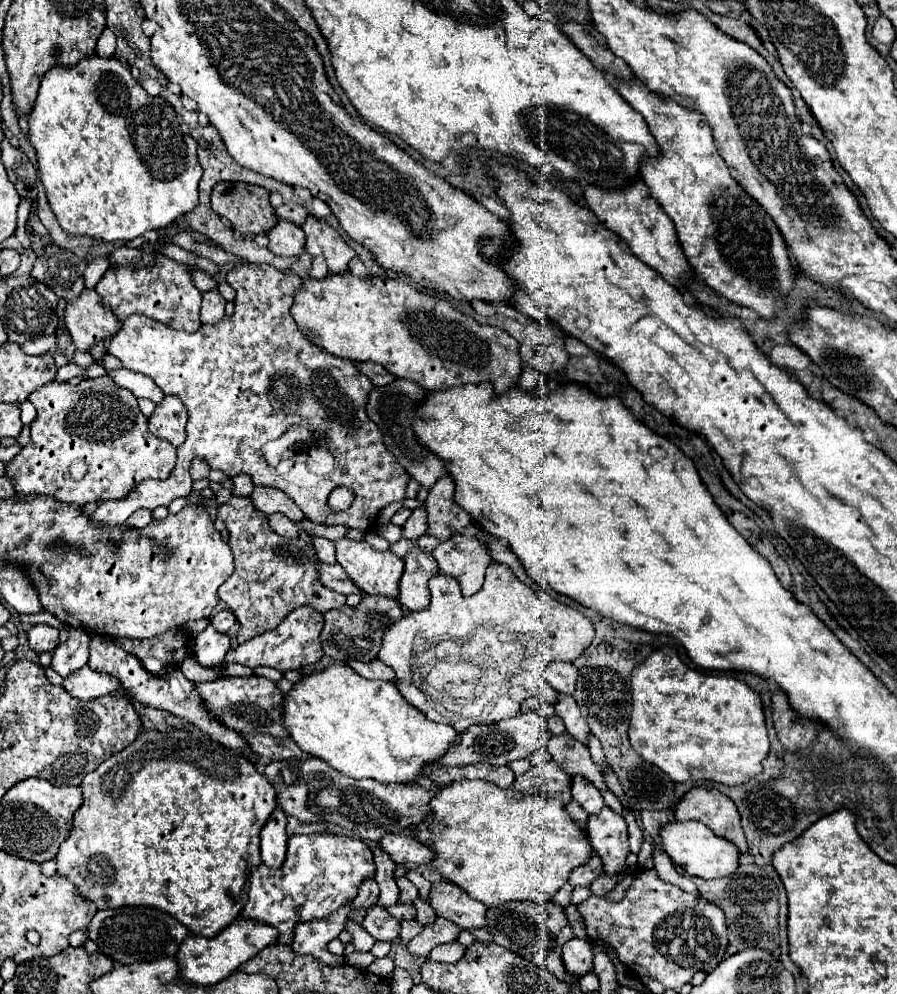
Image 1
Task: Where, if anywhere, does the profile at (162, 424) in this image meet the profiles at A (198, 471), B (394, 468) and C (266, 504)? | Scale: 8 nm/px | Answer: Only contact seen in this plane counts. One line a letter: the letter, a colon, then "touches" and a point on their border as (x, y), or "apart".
A: apart
B: touches (187, 415)
C: apart

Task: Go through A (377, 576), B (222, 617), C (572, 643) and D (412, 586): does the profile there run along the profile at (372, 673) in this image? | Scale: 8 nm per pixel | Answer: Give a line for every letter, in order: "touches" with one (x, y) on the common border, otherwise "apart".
A: apart
B: apart
C: touches (388, 665)
D: apart

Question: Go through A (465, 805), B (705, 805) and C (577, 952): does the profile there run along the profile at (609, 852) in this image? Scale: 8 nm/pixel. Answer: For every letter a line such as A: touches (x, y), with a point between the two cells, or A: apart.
A: touches (588, 840)
B: apart
C: apart

